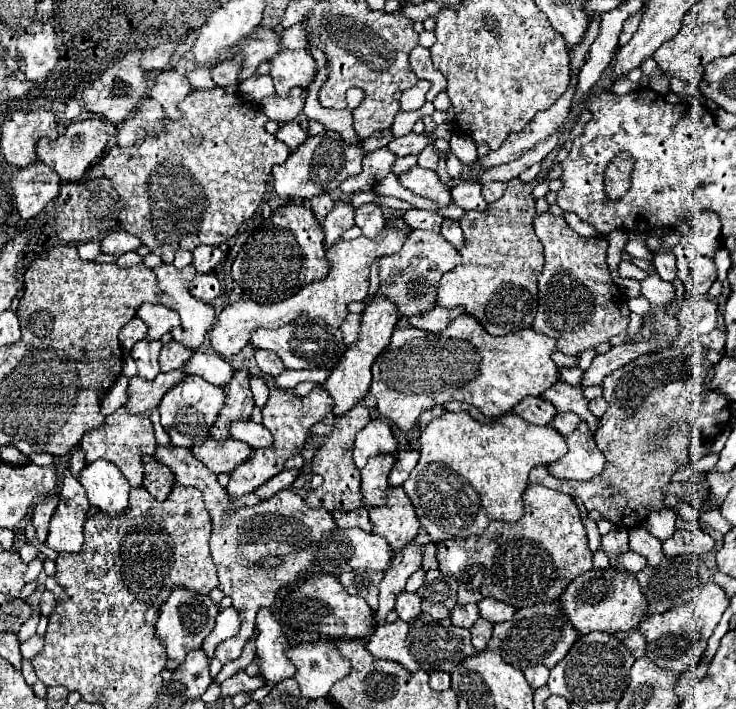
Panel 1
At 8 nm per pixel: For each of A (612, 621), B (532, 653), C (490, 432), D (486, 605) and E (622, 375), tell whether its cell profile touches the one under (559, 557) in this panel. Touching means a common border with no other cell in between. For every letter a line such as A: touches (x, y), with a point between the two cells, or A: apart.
A: touches (574, 579)
B: touches (537, 604)
C: touches (491, 521)
D: touches (499, 600)
E: touches (552, 489)

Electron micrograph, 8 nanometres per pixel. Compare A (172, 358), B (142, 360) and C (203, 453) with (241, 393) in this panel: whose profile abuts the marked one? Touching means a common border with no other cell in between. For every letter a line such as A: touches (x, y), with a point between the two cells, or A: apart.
A: apart
B: apart
C: touches (219, 439)

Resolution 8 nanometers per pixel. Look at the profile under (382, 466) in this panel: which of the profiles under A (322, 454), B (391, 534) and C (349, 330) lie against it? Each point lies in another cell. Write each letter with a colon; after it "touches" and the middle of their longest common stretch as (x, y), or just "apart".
A: touches (359, 488)
B: touches (385, 501)
C: apart

